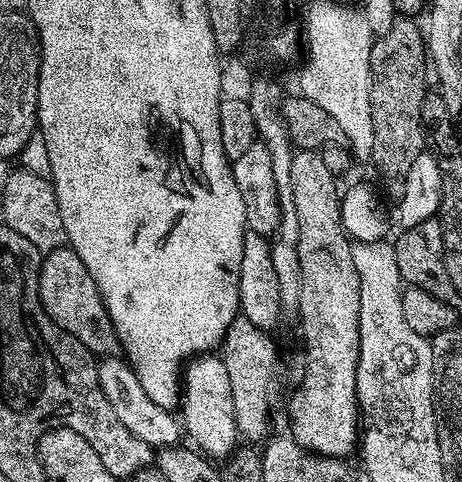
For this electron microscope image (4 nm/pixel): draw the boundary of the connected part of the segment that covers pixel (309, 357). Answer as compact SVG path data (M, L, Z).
M297 150L291 160L291 200L295 200L295 220L299 220L299 272L303 272L303 289L299 292L299 308L296 317L301 318L301 334L305 337L305 375L301 378L301 383L297 386L297 391L293 394L293 399L289 402L289 430L288 433L305 450L312 450L315 454L323 454L328 458L350 457L349 453L354 453L359 442L359 415L357 412L357 393L355 392L355 372L357 371L357 360L359 358L359 272L355 272L355 260L353 259L353 247L351 239L346 234L341 223L341 194L337 190L338 179L327 169L327 164L323 164L323 156L315 150Z

